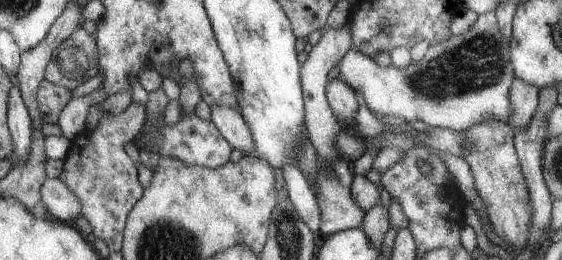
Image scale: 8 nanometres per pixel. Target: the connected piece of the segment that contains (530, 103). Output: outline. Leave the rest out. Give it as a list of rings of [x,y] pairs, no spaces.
[[[514,77],[508,88],[510,116],[506,124],[513,127],[514,132],[515,128],[525,127],[530,122],[538,104],[538,87]]]

